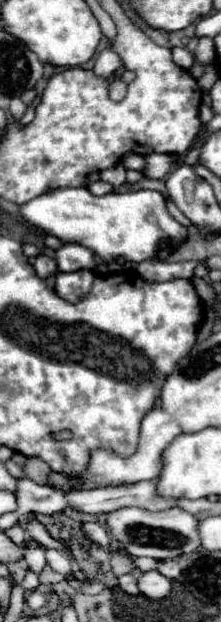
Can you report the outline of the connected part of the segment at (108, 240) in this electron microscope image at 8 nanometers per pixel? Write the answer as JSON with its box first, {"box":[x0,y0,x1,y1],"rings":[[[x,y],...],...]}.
{"box":[20,186,188,263],"rings":[[[86,186],[68,187],[24,203],[20,213],[30,225],[60,237],[64,243],[84,245],[106,263],[166,261],[188,239],[188,229],[168,213],[166,197],[160,191],[130,191],[96,197]]]}

